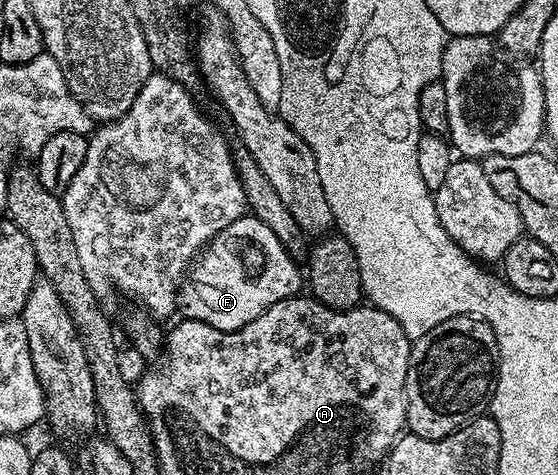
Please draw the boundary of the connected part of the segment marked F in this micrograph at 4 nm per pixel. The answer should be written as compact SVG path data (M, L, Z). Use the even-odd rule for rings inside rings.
M253 215L241 217L199 252L178 289L177 312L182 312L183 318L203 321L220 331L236 331L252 323L256 315L264 315L272 303L280 303L286 297L296 297L303 292L304 273L298 270L298 265L299 262L290 256L284 243L276 239L272 227L260 223L260 219ZM238 241L258 245L266 260L255 277L246 274L246 265L238 254Z

